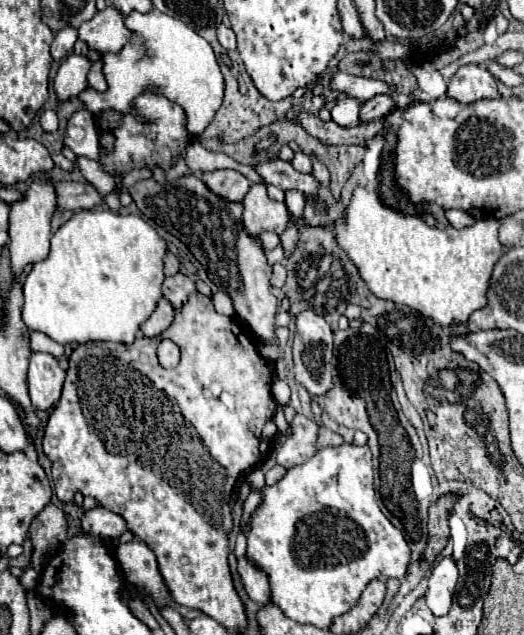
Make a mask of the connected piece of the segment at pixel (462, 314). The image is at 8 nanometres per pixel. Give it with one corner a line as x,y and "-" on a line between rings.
357,186
353,190
351,202
339,220
321,226
335,234
337,244
353,260
353,264
357,264
363,282
377,298
405,304
435,324
441,324
443,328
449,328
453,322
467,324
469,316
475,310
485,308
489,276
493,272
493,264
497,264
503,254
499,242
499,222
493,218
481,218
461,230
453,226
445,226
441,230
437,226
429,226
417,214
403,214
391,206
385,206
379,198
377,188
369,190
365,186

